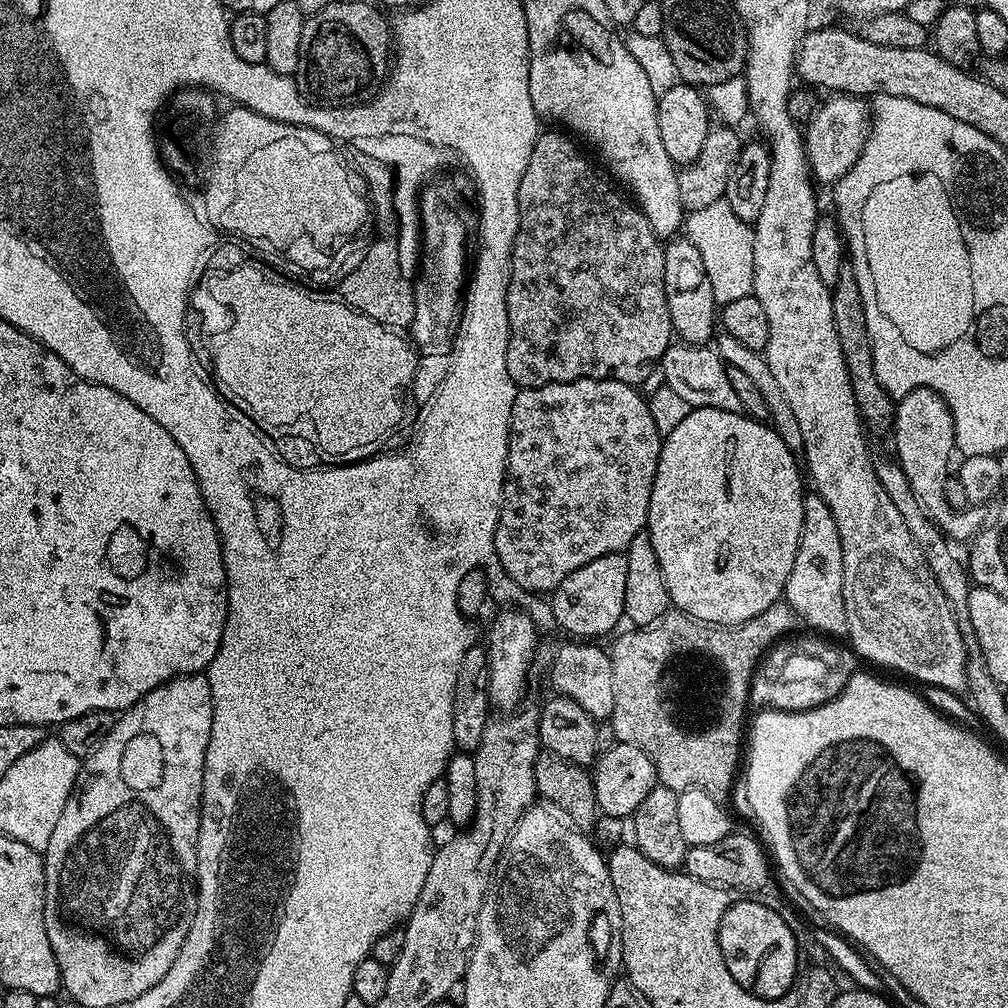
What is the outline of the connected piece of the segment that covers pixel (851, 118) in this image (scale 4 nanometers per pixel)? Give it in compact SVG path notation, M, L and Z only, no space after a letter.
M832 94L829 100L819 105L803 129L804 149L812 175L821 185L835 185L854 166L860 157L870 131L870 108L861 97L847 94Z

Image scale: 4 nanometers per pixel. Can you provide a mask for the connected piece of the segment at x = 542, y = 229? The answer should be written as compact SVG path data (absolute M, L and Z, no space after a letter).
M544 130L537 136L534 150L530 150L530 162L526 166L526 174L522 174L522 186L518 186L520 221L518 222L518 234L514 238L512 273L506 294L506 306L508 307L506 370L512 381L516 383L517 389L537 388L543 384L561 384L567 380L617 380L633 386L643 385L647 375L663 361L668 345L674 340L670 310L666 306L664 244L656 237L650 222L644 217L639 207L631 199L623 200L611 188L613 185L607 179L604 181L592 169L591 162L580 153L581 145L563 131L552 131L556 132Z

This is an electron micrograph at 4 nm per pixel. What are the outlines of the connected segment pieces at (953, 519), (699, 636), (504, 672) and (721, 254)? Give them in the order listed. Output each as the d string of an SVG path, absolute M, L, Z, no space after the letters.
M929 388L910 390L910 394L899 397L895 401L896 455L894 460L905 472L906 481L917 495L918 502L924 507L926 514L941 529L949 541L971 541L972 537L986 523L985 509L980 506L969 506L957 510L946 502L946 482L950 479L948 463L954 457L954 441L952 439L952 415L946 402Z
M781 598L766 606L762 614L741 624L707 624L682 611L669 610L654 622L629 627L629 632L621 631L610 647L614 674L611 719L616 720L612 728L615 739L621 744L641 748L654 762L657 781L663 787L678 794L693 788L710 794L715 800L727 801L742 764L741 744L746 732L744 711L750 708L752 675L764 653L777 640L785 639L795 629L792 628L795 624L798 624L796 613L787 600Z
M508 606L498 612L500 613L493 618L492 625L488 628L488 642L486 641L489 664L489 702L493 709L507 714L517 711L525 703L524 695L528 692L528 675L532 672L532 659L536 656L536 628L538 628L538 624L521 608Z
M722 199L705 209L689 213L685 219L684 232L686 238L697 247L705 263L717 305L723 306L753 293L754 230L734 214L728 202Z

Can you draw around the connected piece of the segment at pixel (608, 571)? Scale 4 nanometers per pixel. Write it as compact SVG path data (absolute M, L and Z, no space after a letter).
M615 552L614 554L606 554L602 558L594 558L594 562L586 562L586 566L578 566L578 570L574 570L574 574L570 574L566 578L562 578L562 582L556 587L556 591L551 593L550 601L554 612L554 621L557 625L561 624L566 631L569 632L569 637L572 638L600 638L596 636L604 636L607 632L615 633L617 631L616 623L619 620L625 619L624 603L626 602L626 555L624 552Z

